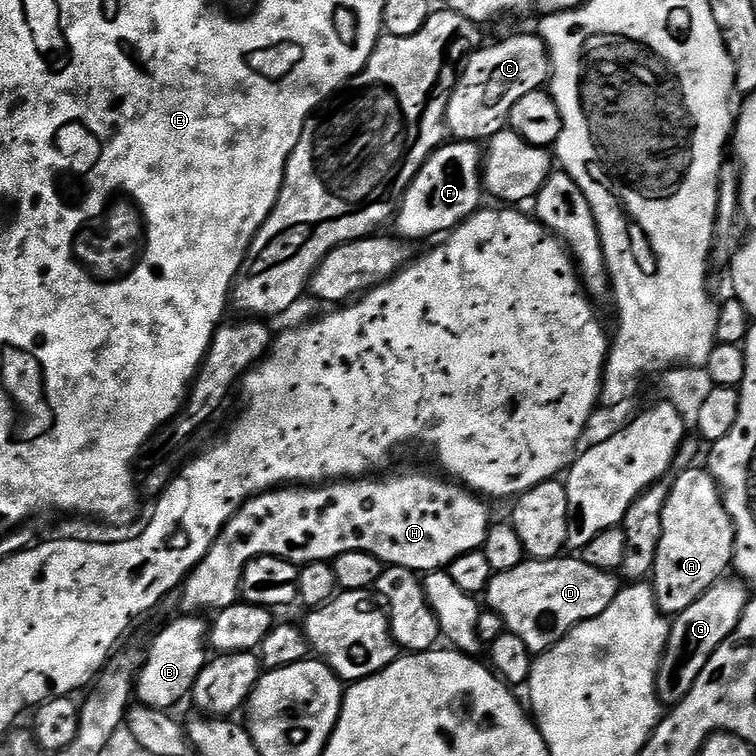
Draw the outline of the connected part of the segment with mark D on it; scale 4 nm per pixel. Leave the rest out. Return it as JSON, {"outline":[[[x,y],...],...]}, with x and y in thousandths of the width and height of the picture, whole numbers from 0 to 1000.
{"outline":[[[742,733],[733,741],[694,739],[693,745],[680,754],[652,759],[646,771],[644,803],[651,804],[653,812],[663,815],[668,832],[685,839],[685,844],[690,844],[690,849],[696,849],[696,854],[705,865],[731,857],[750,836],[759,833],[759,828],[765,828],[780,817],[791,817],[791,812],[796,812],[796,807],[802,807],[802,802],[807,802],[807,796],[812,796],[812,791],[823,776],[821,769],[811,758],[791,754],[776,746],[774,741],[769,741],[761,734],[757,734],[758,737],[751,734],[757,733]]]}

